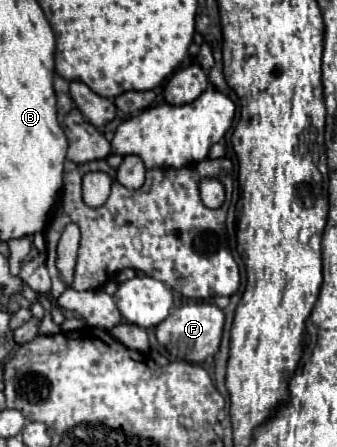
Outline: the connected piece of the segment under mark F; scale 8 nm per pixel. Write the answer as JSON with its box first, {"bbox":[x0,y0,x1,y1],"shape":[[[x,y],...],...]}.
{"bbox":[156,300,224,363],"shape":[[[203,300],[202,303],[186,303],[172,309],[170,315],[156,327],[156,339],[178,359],[190,363],[202,363],[206,357],[218,351],[222,339],[222,327],[224,327],[224,313],[216,305],[212,305],[212,302]]]}

